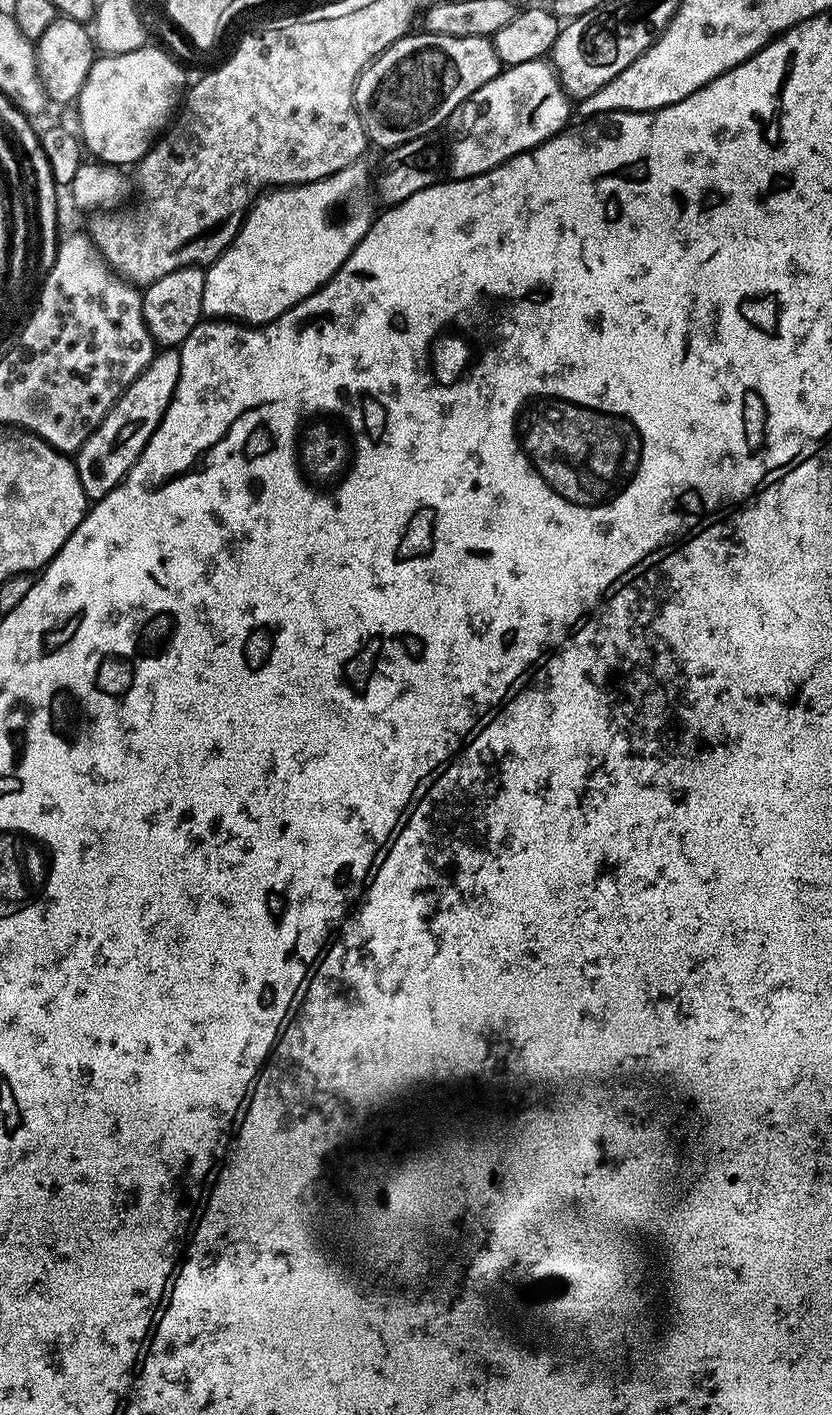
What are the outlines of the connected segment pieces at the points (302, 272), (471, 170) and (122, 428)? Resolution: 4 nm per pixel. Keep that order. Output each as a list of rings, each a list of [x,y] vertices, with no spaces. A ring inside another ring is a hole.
[[[357,162],[348,167],[345,171],[335,172],[329,179],[315,180],[306,186],[289,186],[286,188],[273,188],[267,194],[261,194],[255,200],[252,207],[249,208],[247,216],[244,218],[244,225],[238,230],[238,234],[232,240],[232,245],[217,260],[207,265],[204,277],[206,278],[206,290],[202,290],[202,310],[204,316],[215,318],[217,320],[235,320],[241,324],[249,326],[259,326],[268,324],[274,318],[278,318],[282,314],[286,314],[286,310],[290,310],[298,302],[302,302],[310,294],[318,291],[330,277],[335,274],[342,266],[342,262],[346,262],[346,258],[350,258],[350,254],[358,246],[358,242],[362,242],[364,235],[368,233],[369,226],[372,225],[374,219],[374,211],[368,204],[356,200],[364,192],[364,168],[363,163]],[[344,204],[344,217],[341,220],[335,220],[332,217],[332,211],[340,208]]]
[[[547,59],[505,67],[486,86],[474,90],[472,99],[460,105],[449,118],[446,131],[452,135],[452,145],[448,156],[446,152],[447,175],[454,180],[465,180],[537,148],[569,127],[568,104],[570,97]]]
[[[168,346],[157,351],[148,369],[138,378],[134,378],[134,382],[118,398],[106,418],[102,418],[94,434],[90,434],[79,452],[75,453],[74,463],[78,478],[89,501],[95,502],[110,494],[110,490],[118,487],[124,475],[132,469],[170,406],[181,370],[180,354],[175,347]]]

